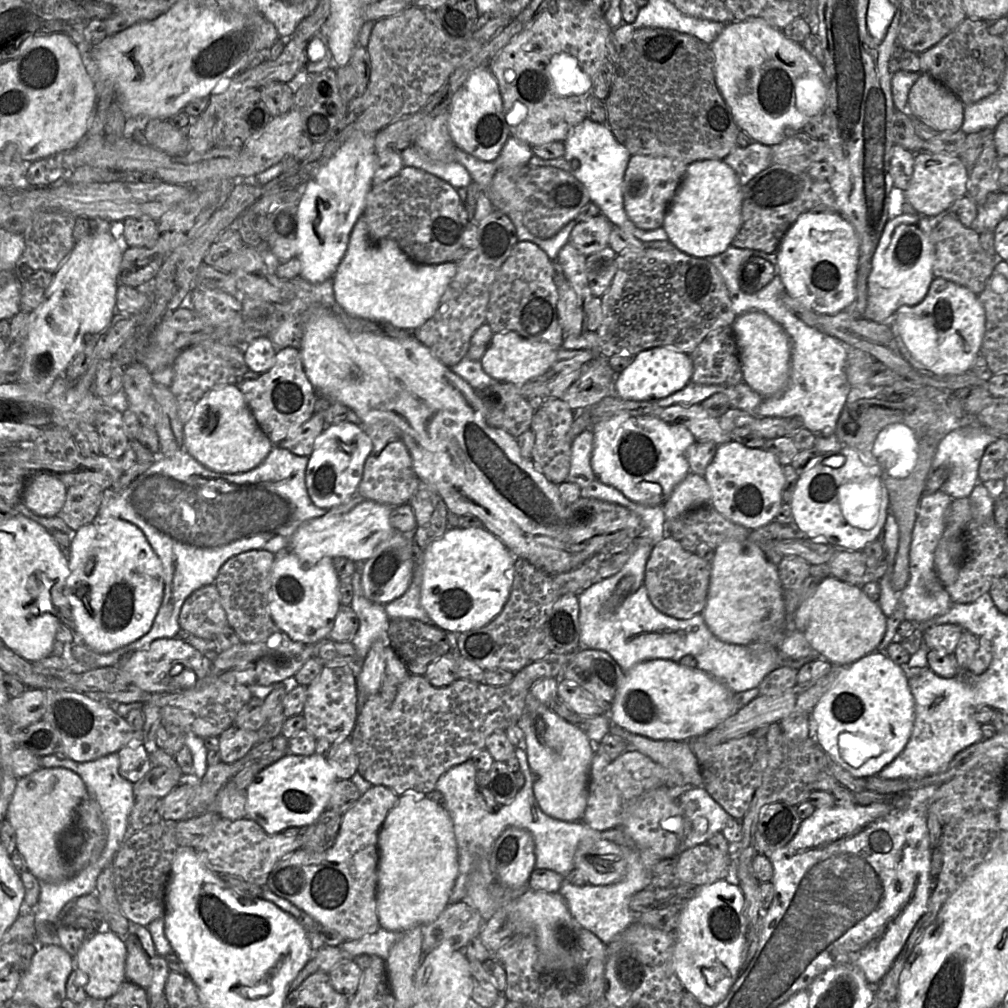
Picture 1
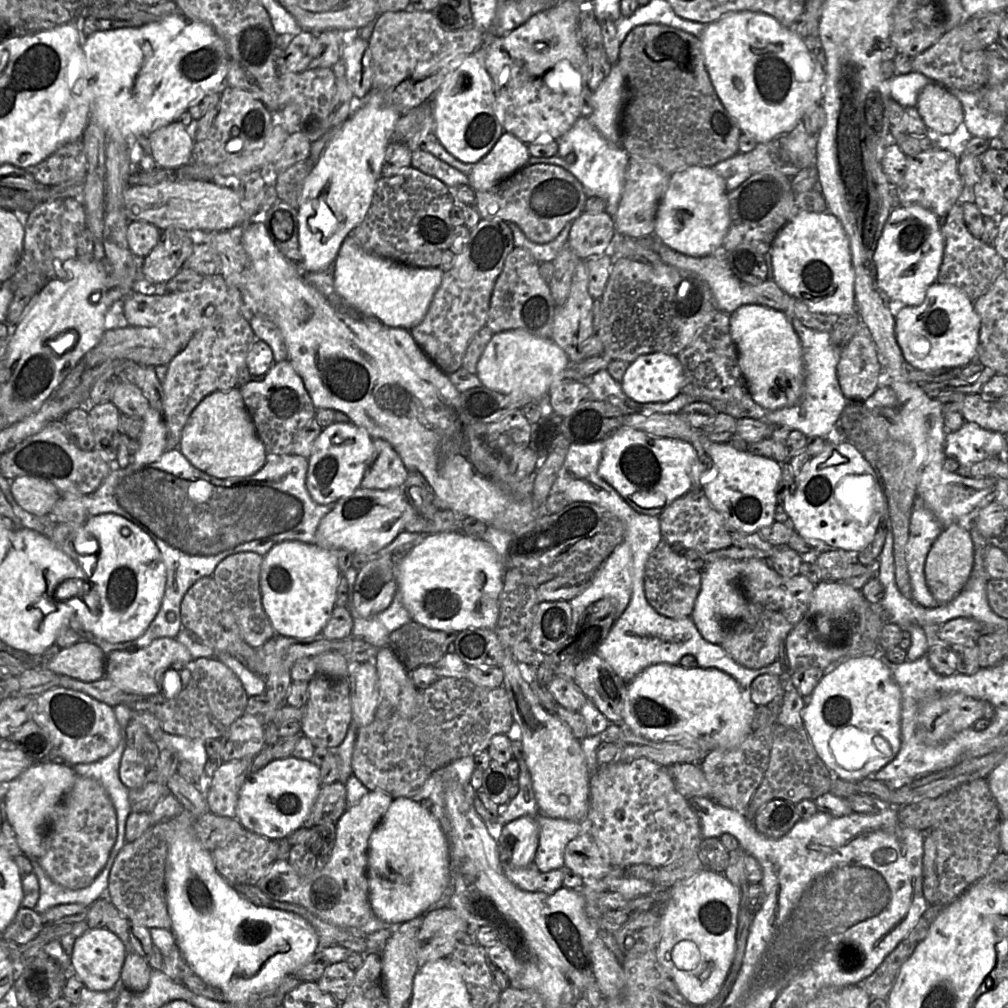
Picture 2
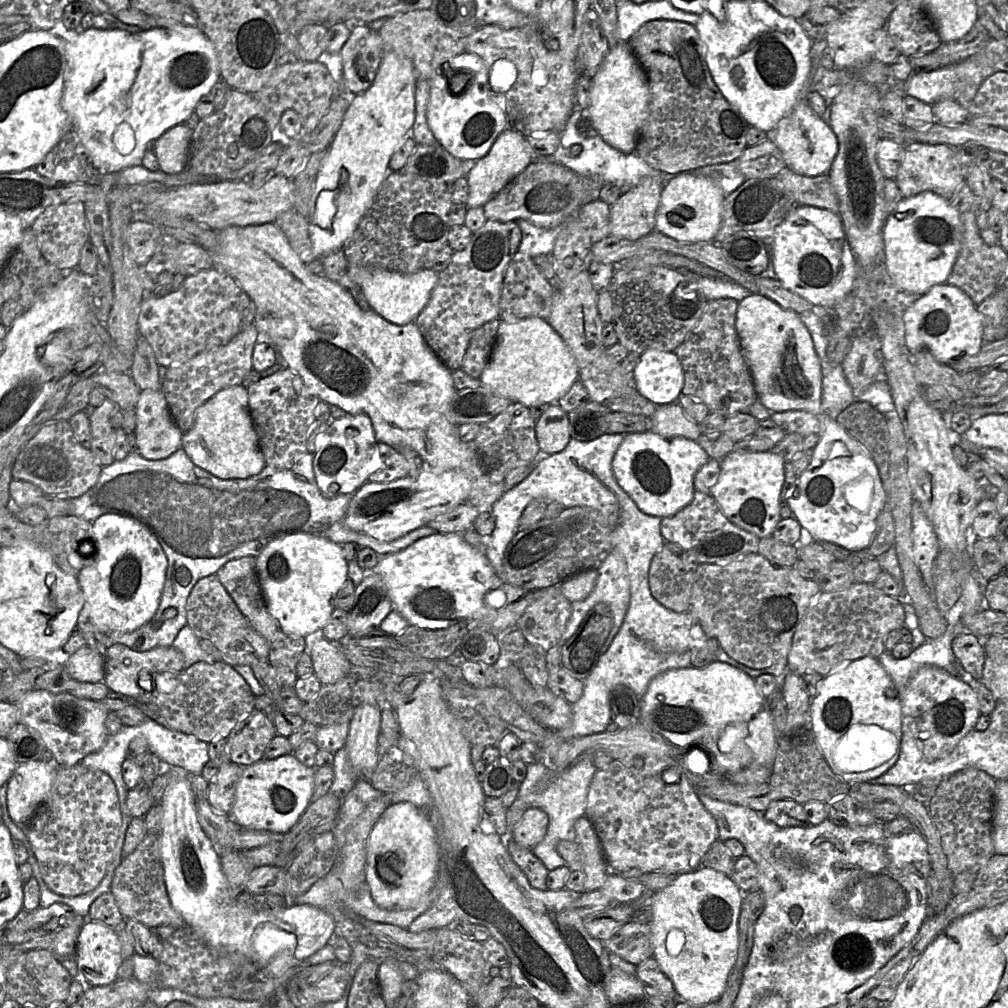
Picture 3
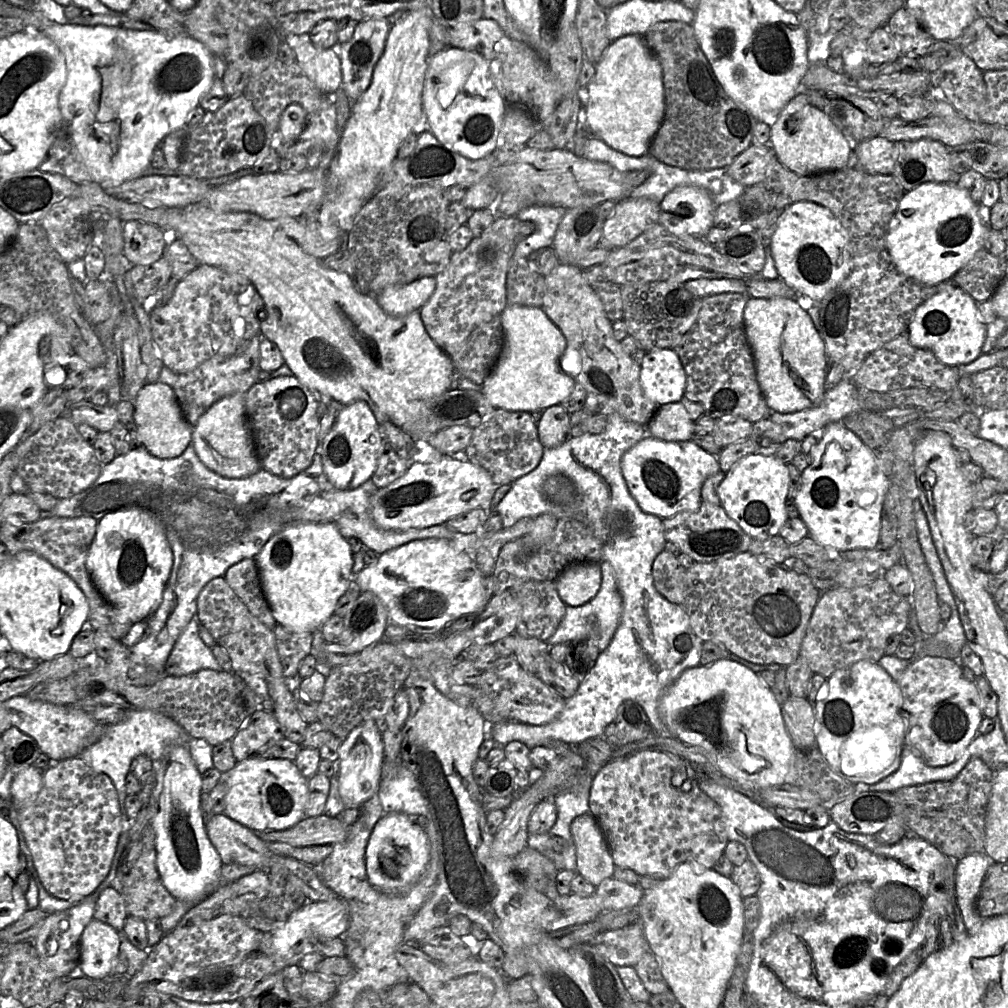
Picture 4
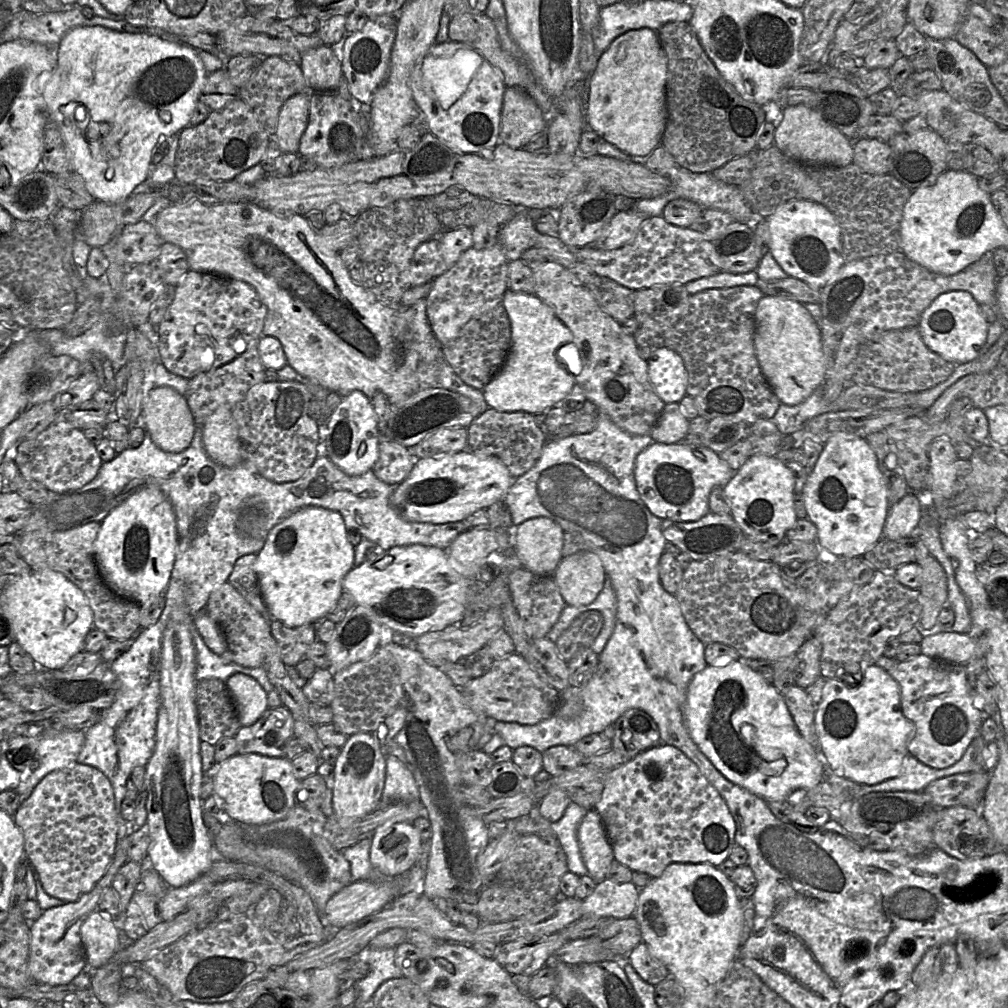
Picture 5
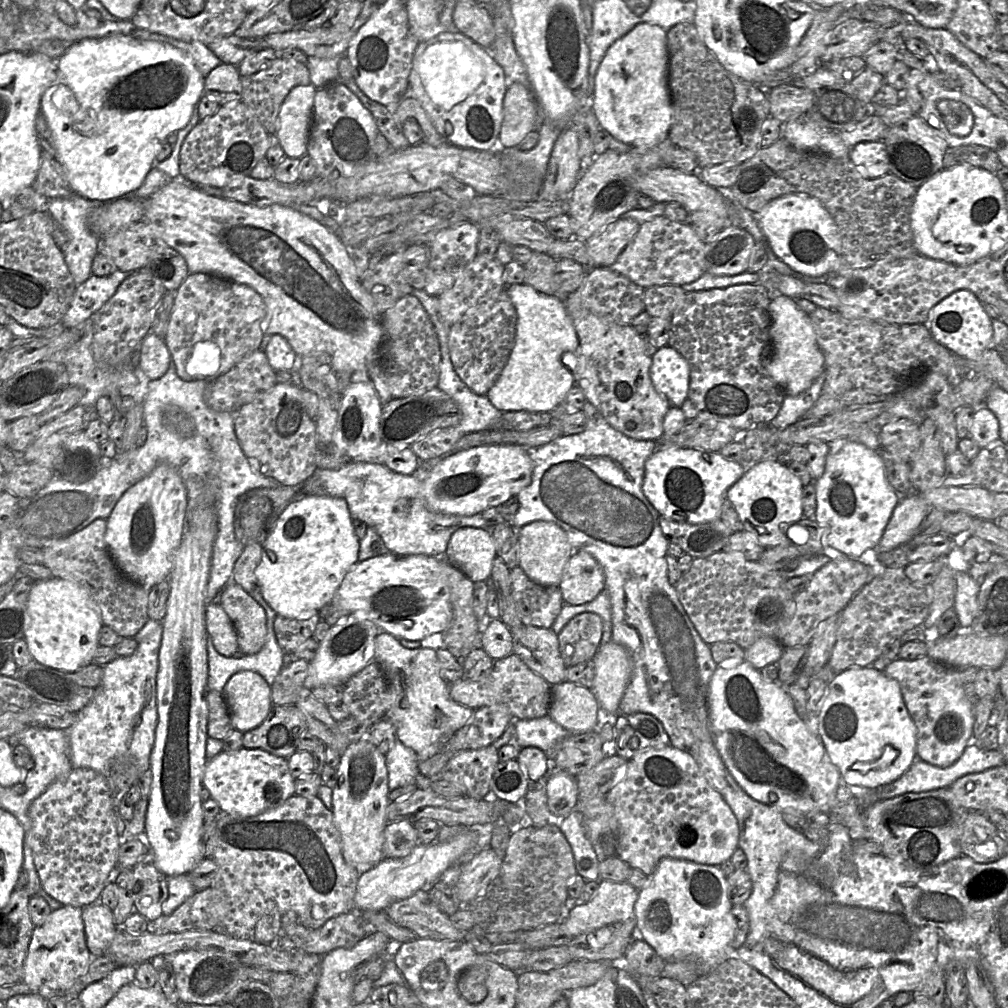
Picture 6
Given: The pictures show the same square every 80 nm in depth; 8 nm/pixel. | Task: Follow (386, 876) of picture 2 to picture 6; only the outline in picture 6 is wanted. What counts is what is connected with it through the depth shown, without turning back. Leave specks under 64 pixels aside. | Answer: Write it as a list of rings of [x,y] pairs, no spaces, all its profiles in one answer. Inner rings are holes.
[[[408,820],[387,823],[384,829],[384,858],[402,858],[419,843],[417,832]]]

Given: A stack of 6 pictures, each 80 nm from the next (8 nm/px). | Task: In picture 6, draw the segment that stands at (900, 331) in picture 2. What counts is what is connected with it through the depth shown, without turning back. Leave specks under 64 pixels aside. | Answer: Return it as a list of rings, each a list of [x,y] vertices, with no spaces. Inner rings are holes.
[[[969,290],[955,291],[932,307],[926,326],[937,343],[964,359],[979,357],[987,349],[993,335],[991,318],[981,301]]]

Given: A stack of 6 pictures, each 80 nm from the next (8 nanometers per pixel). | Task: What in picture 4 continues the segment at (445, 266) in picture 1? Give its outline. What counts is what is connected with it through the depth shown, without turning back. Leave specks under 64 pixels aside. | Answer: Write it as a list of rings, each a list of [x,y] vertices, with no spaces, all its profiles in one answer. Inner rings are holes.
[[[419,277],[408,284],[385,288],[376,296],[376,300],[387,314],[401,317],[419,311],[429,300],[435,287],[435,277]]]

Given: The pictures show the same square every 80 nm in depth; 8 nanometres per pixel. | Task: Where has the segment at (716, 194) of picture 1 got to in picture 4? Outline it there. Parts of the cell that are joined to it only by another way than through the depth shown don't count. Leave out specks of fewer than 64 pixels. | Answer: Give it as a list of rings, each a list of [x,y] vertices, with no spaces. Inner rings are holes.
[[[678,186],[659,203],[658,222],[676,236],[705,237],[712,226],[716,205],[710,194],[696,186]]]

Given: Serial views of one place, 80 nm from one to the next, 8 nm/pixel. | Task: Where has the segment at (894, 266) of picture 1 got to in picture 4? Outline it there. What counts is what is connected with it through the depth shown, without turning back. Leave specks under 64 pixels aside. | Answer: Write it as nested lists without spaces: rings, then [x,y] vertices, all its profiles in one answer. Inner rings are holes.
[[[928,182],[924,183],[912,191],[906,192],[902,197],[899,206],[890,221],[889,231],[887,235],[887,248],[889,255],[899,272],[905,276],[912,278],[925,285],[938,285],[943,282],[949,282],[953,276],[966,265],[975,255],[977,251],[985,248],[985,228],[986,225],[980,215],[980,205],[975,203],[969,192],[963,188],[960,188],[956,183],[937,183]]]

